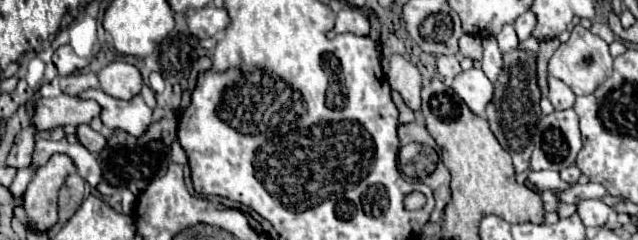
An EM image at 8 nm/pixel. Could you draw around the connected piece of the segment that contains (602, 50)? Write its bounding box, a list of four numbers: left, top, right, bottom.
[548,25,612,95]

